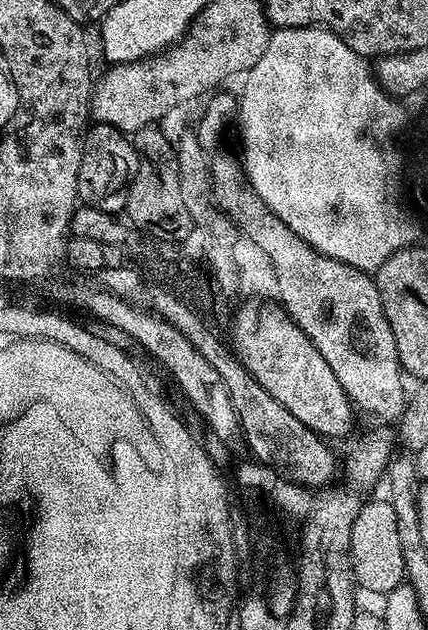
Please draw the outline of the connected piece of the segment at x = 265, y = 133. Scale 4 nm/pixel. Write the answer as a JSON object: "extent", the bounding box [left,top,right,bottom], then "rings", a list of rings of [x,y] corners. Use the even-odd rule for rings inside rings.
{"extent":[238,26,412,272],"rings":[[[286,26],[271,31],[268,43],[266,44],[266,52],[262,52],[262,60],[258,60],[258,64],[254,64],[254,68],[247,71],[246,77],[243,79],[243,81],[245,80],[244,91],[239,91],[238,94],[238,126],[240,122],[240,142],[244,145],[242,167],[248,185],[251,186],[254,193],[260,197],[265,205],[284,221],[285,226],[291,228],[298,237],[300,237],[306,244],[315,248],[319,254],[325,254],[334,260],[345,262],[346,264],[365,272],[368,272],[371,266],[378,265],[382,256],[388,255],[388,250],[392,250],[392,240],[411,240],[412,238],[411,226],[404,226],[404,220],[398,220],[402,211],[396,210],[396,162],[388,162],[388,150],[384,148],[384,136],[388,136],[393,124],[394,116],[391,114],[390,108],[386,105],[386,99],[380,95],[380,90],[376,90],[372,87],[372,81],[366,80],[367,72],[369,72],[367,61],[361,58],[358,52],[351,50],[351,48],[349,48],[338,35],[332,33],[332,31],[326,30],[322,26]]]}

